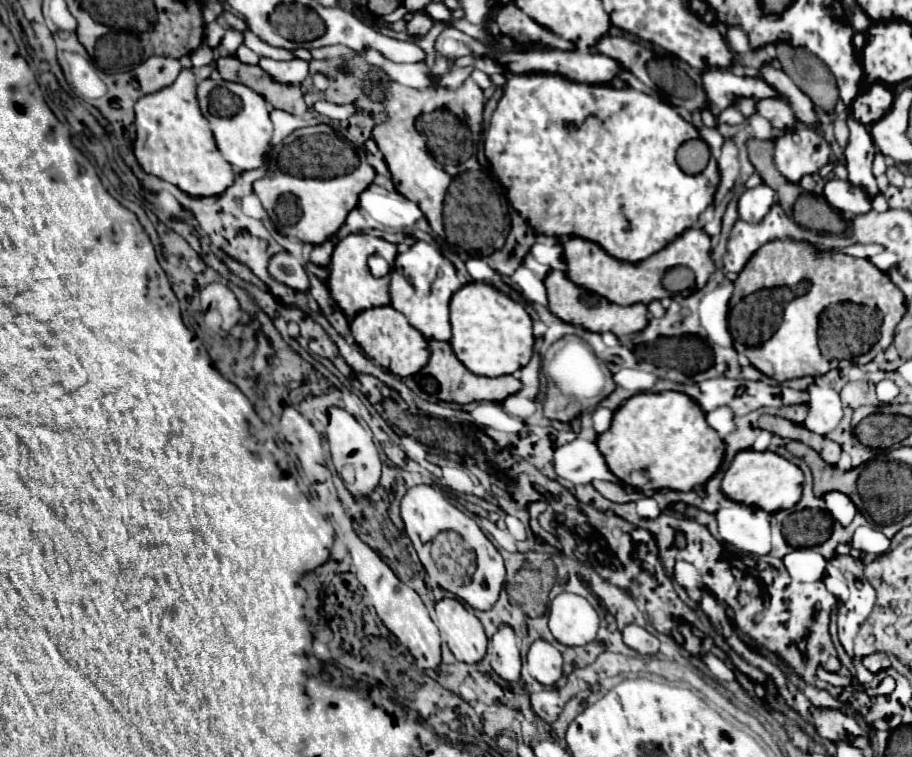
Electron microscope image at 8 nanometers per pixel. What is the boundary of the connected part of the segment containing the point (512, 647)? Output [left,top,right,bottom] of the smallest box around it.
[491,624,521,682]

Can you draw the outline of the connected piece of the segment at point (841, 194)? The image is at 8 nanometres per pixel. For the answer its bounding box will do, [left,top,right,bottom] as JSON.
[823,180,871,218]

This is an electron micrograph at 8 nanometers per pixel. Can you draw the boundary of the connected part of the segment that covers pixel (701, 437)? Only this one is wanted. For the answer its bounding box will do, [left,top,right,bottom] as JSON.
[597,392,725,492]

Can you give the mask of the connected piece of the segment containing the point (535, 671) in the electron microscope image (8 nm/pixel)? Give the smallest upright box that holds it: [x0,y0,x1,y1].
[527,640,563,686]

